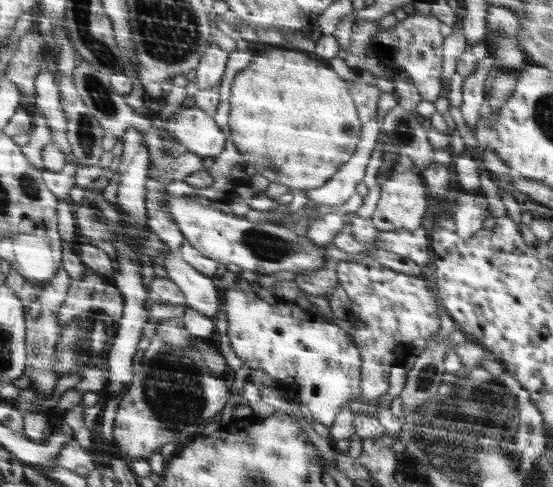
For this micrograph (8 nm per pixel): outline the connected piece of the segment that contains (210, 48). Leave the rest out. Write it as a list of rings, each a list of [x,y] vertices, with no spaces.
[[[215,42],[207,44],[206,51],[203,53],[202,63],[197,67],[198,89],[209,89],[217,86],[226,74],[227,52]]]

